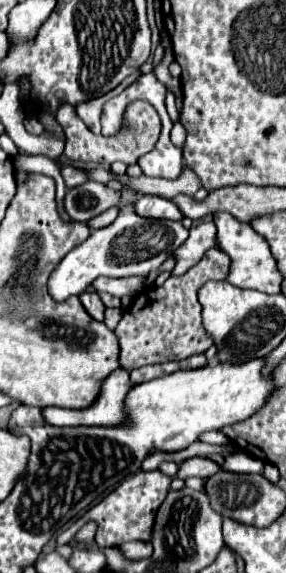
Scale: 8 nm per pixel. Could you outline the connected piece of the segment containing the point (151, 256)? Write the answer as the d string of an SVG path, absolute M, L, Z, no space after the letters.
M125 204L119 210L119 218L111 226L91 232L91 236L85 242L73 248L55 266L47 282L49 296L55 302L65 302L73 294L83 294L85 288L89 288L99 276L147 276L149 272L159 270L159 266L187 240L187 236L189 230L185 230L181 222L139 218L133 210L133 204Z

